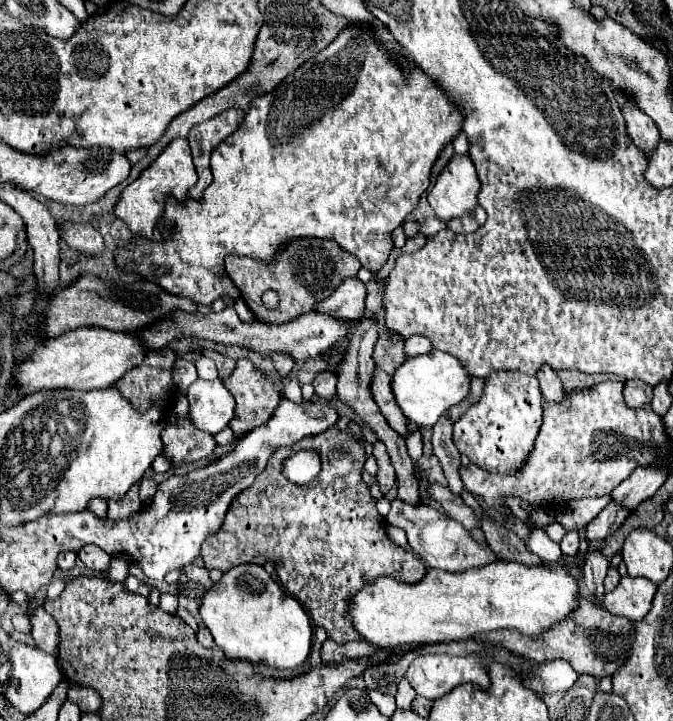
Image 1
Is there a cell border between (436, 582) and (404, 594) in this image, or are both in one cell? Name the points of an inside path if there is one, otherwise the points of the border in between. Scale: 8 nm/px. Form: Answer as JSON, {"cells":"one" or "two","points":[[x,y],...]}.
{"cells":"one","points":[[420,593]]}

